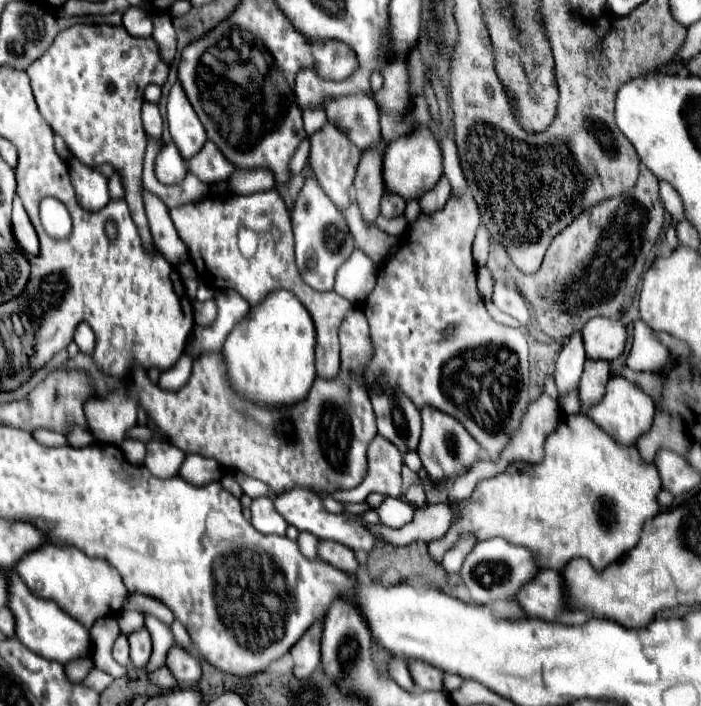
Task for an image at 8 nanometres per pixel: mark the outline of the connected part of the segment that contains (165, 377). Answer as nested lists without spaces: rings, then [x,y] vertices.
[[[184,354],[178,364],[174,364],[170,370],[164,370],[158,378],[158,386],[164,390],[178,390],[182,388],[188,378],[190,378],[190,370],[192,370],[192,358],[188,354]]]

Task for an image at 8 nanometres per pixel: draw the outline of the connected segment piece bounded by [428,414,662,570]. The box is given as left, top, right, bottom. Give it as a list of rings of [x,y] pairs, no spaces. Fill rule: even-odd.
[[[584,414],[564,416],[558,428],[544,442],[542,462],[510,464],[502,474],[480,480],[470,498],[452,504],[452,512],[458,518],[454,518],[450,530],[442,538],[428,542],[428,554],[432,560],[442,562],[446,550],[456,546],[464,534],[472,534],[476,540],[500,536],[512,546],[526,546],[534,550],[534,558],[538,558],[538,566],[542,568],[560,570],[568,560],[580,556],[590,560],[594,568],[602,570],[636,546],[644,522],[660,512],[660,504],[656,500],[660,486],[662,482],[658,482],[654,462],[642,462],[634,446],[620,446],[614,438],[610,438],[610,434],[598,430],[598,426],[594,426],[594,422],[590,422]]]

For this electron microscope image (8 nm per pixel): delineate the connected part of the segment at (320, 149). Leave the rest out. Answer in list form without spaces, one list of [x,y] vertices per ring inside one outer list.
[[[324,124],[316,134],[312,134],[312,150],[310,150],[310,168],[314,170],[322,190],[328,194],[328,198],[340,208],[346,210],[350,206],[350,186],[354,180],[354,172],[360,160],[360,150],[342,134],[336,126]]]

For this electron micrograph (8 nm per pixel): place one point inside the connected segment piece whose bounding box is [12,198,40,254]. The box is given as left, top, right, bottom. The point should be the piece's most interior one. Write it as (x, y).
(25, 234)

